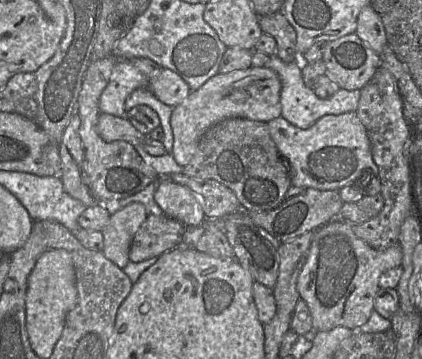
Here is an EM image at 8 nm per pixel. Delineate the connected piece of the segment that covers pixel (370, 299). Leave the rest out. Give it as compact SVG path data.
M336 218L336 219L328 222L327 224L321 226L320 228L316 229L313 232L313 238L311 241L307 259L305 261L305 264L302 267L302 270L298 276L298 279L297 279L297 291L299 293L299 296L302 300L304 300L306 302L306 304L308 305L308 308L310 310L310 313L311 313L312 324L313 324L312 330L315 330L316 332L329 331L338 326L346 327L349 329L354 329L356 327L360 327L363 324L365 324L368 321L368 319L371 315L371 312L374 310L375 296L376 296L378 289L380 288L379 287L379 277L385 271L401 266L401 263L402 263L402 249L401 249L401 245L399 243L394 244L394 245L389 246L384 249L372 248L366 242L364 242L362 239L358 238L354 234L354 232L352 230L352 223L346 222L343 219Z

